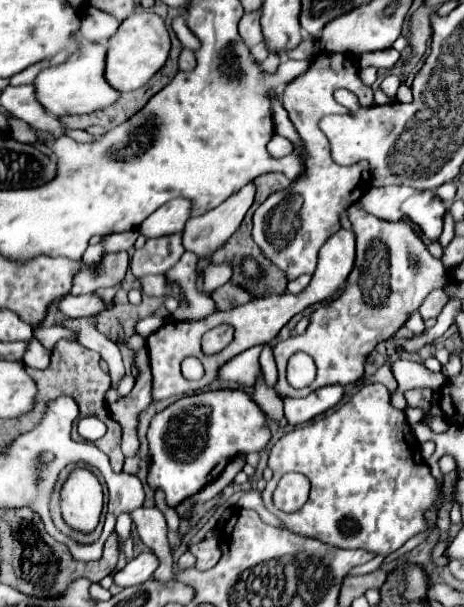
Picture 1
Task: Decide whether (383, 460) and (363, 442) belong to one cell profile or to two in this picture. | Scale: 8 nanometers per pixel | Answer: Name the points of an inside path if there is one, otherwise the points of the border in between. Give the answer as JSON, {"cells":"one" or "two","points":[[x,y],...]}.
{"cells":"one","points":[[378,449]]}

